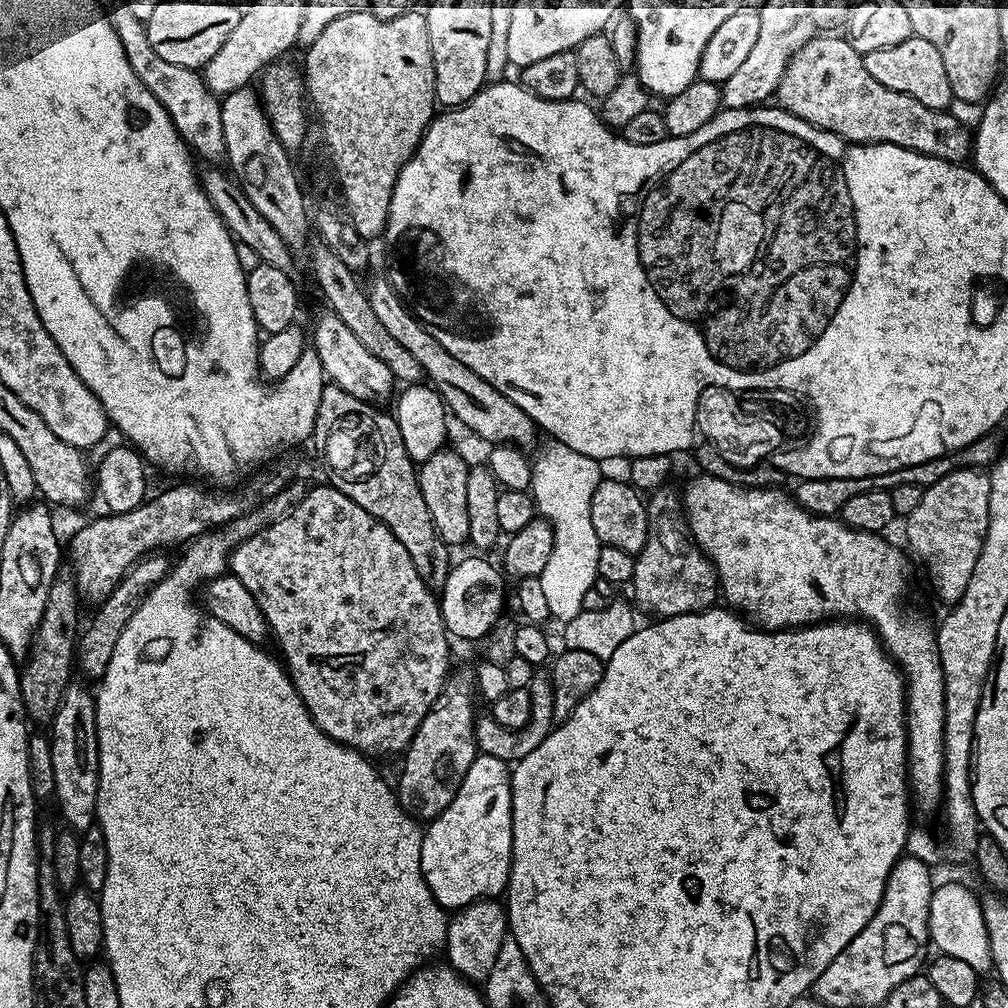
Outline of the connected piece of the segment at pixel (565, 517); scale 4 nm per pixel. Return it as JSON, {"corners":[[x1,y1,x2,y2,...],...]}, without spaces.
{"corners":[[549,439,547,443,548,445,537,454,536,460,534,456,534,459,531,461,532,482,530,491,532,499,536,501,537,513,539,513,543,519,549,520,552,523,552,529,554,530,554,550,550,550,550,558,546,561,546,566,540,571,539,577,542,582,542,591,546,594,546,603,550,606,551,619,553,621,560,620,559,622,567,622,586,608,584,599,586,599,588,594,590,595,593,591,593,584,597,580,596,571,598,570,598,554,600,553,601,543,598,534,594,534,594,526,590,522,590,498,594,498,594,490,598,490,598,486,600,485,602,479,600,468,602,468,602,464,601,461,590,458,586,454,578,454,578,450,570,450,570,446,560,444,557,440]]}

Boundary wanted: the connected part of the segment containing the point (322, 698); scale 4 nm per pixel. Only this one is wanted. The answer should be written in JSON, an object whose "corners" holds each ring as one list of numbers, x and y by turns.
{"corners":[[323,486,324,488,309,487,305,496,293,507,288,516,273,525,263,525,261,532,248,536,239,541,230,552,230,572,254,594,262,614,266,618,271,635,276,636,276,644,280,647,279,655,286,665,286,671,292,677,292,685,298,690,306,710,312,716,313,722,324,731,332,740,353,748,355,752,363,752,369,758,384,756,387,752,403,753,408,743,414,738,422,718,434,706,438,694,444,689,444,681,450,675,448,668,448,642,450,635,444,627,443,614,441,612,441,601,437,593,422,582,406,546,394,538,394,534,385,524,378,522,358,502,346,498,336,488]]}

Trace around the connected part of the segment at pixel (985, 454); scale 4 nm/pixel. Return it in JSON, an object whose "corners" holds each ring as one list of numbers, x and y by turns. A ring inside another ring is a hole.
{"corners":[[989,434,978,438,974,442,970,442,965,448,953,451,948,456,940,456,934,454,926,462,918,462,914,466,906,466,899,468,893,472,886,474,878,474,877,476,867,476,866,478,810,478,809,480,800,480,797,488,794,489,796,501,808,512,813,512,815,516,835,517,842,510,842,506,850,498,854,498,854,494,862,494,865,490,874,490,875,488,892,489,899,484,917,484,919,488,929,488,934,482,938,482,938,478,942,478,946,474,950,474,956,468,979,468,987,469,996,463,1001,455,1002,449,1000,444,995,440,995,435]]}

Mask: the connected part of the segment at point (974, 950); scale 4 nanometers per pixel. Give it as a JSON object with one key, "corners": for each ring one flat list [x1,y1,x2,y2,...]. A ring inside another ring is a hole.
{"corners":[[937,883,933,887,930,898,928,939,931,947,939,955,958,958,961,962,974,966,974,970,981,974,993,971,984,905,981,897,979,895,976,897,964,884]]}

